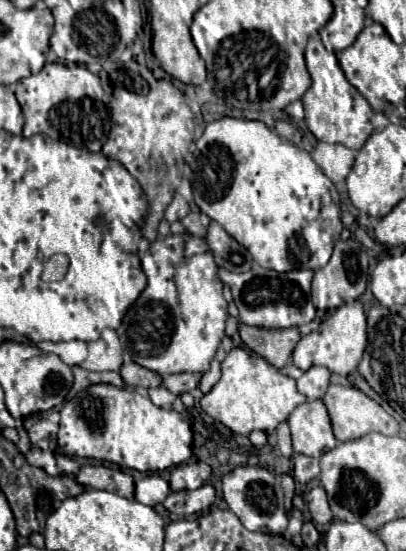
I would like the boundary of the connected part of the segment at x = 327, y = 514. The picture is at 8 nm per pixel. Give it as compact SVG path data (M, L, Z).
M323 487L311 489L311 491L307 493L305 501L307 501L307 505L309 505L309 513L311 513L311 517L313 517L315 523L327 525L327 523L331 521L333 515L331 515L331 509L329 509L329 505L327 505L327 495L325 495Z

